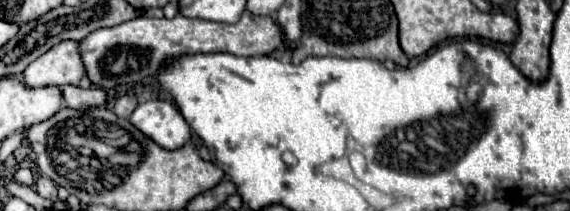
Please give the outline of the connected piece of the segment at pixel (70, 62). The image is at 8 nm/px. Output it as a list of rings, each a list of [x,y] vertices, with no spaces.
[[[67,40],[55,44],[43,56],[33,60],[25,68],[25,86],[63,86],[63,84],[79,84],[85,76],[83,60],[79,58],[79,42]]]

